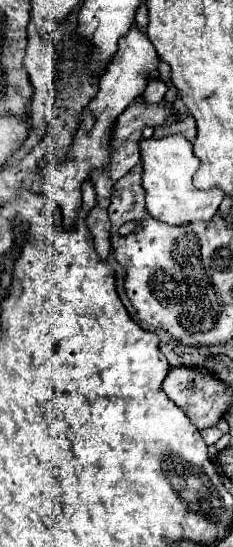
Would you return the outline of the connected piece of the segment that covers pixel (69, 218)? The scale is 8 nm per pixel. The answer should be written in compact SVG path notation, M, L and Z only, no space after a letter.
M136 26L118 42L118 52L116 56L110 60L110 64L104 70L104 76L100 76L100 90L96 94L94 100L90 100L90 104L82 110L80 116L80 128L74 134L72 146L64 158L64 162L56 168L54 172L54 180L50 186L44 188L44 194L48 198L54 198L64 214L64 228L72 228L80 206L82 206L82 198L80 198L80 188L82 182L88 180L90 172L104 166L110 160L110 134L112 126L116 122L116 118L128 108L128 104L140 96L146 88L146 76L158 68L158 54L152 46L152 42L148 40L148 36L144 36Z

